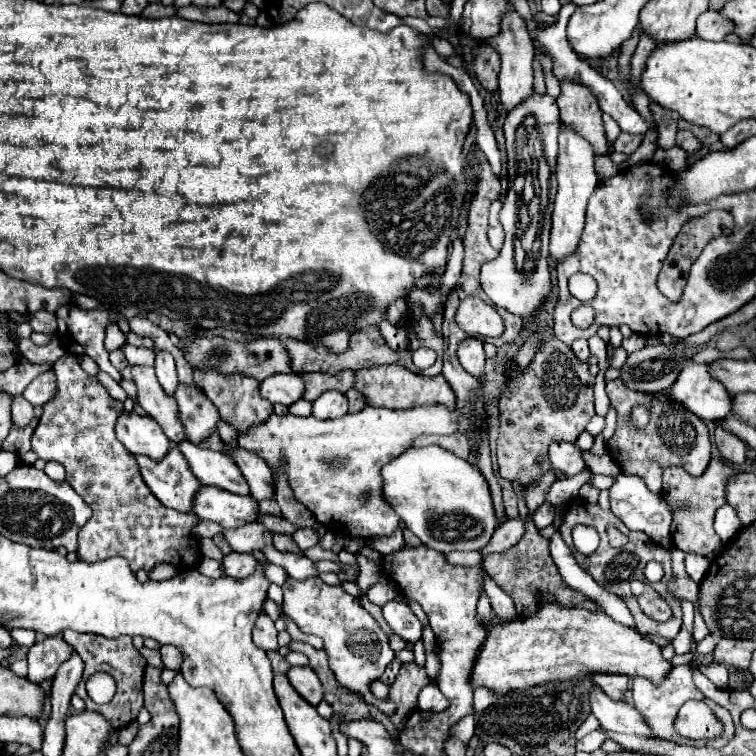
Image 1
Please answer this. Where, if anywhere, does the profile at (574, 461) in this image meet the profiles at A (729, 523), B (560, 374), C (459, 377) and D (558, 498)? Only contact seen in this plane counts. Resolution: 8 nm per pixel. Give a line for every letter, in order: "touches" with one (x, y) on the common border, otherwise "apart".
A: apart
B: touches (556, 441)
C: apart
D: touches (576, 473)

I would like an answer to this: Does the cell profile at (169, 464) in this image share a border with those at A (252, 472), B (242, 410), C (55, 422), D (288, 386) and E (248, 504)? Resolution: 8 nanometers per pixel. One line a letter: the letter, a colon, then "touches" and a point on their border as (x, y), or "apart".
A: apart
B: apart
C: touches (155, 495)
D: apart
E: touches (194, 497)

